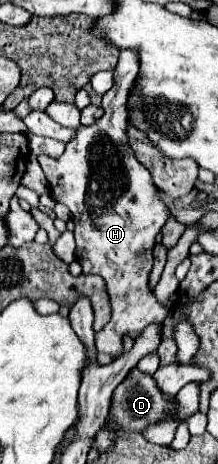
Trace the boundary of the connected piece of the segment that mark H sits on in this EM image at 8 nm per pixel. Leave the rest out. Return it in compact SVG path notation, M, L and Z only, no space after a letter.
M121 52L119 64L115 68L113 88L103 94L103 118L99 118L93 126L79 126L75 136L67 142L67 148L61 158L53 160L49 156L39 156L39 164L49 180L49 188L57 202L65 204L75 222L75 240L77 252L75 258L83 266L85 274L99 274L107 284L107 292L111 296L113 316L109 324L95 334L95 346L99 352L107 352L113 356L121 354L121 338L125 332L135 330L141 332L147 324L161 324L167 318L167 308L163 308L157 298L147 290L149 272L153 268L153 246L159 230L167 222L169 208L161 202L157 188L151 180L149 170L135 158L129 140L127 140L127 124L125 124L125 104L127 92L135 82L139 72L139 64L135 64L135 52Z

